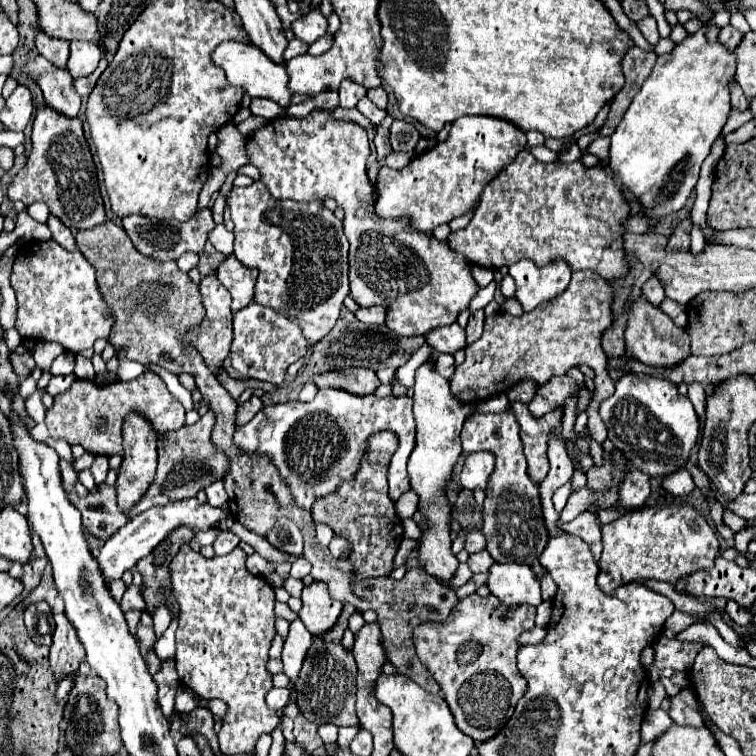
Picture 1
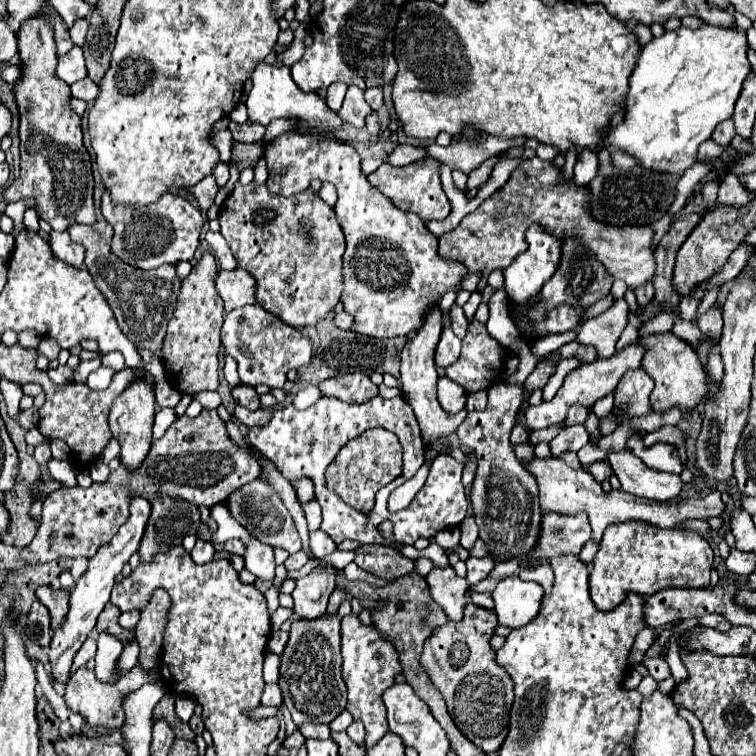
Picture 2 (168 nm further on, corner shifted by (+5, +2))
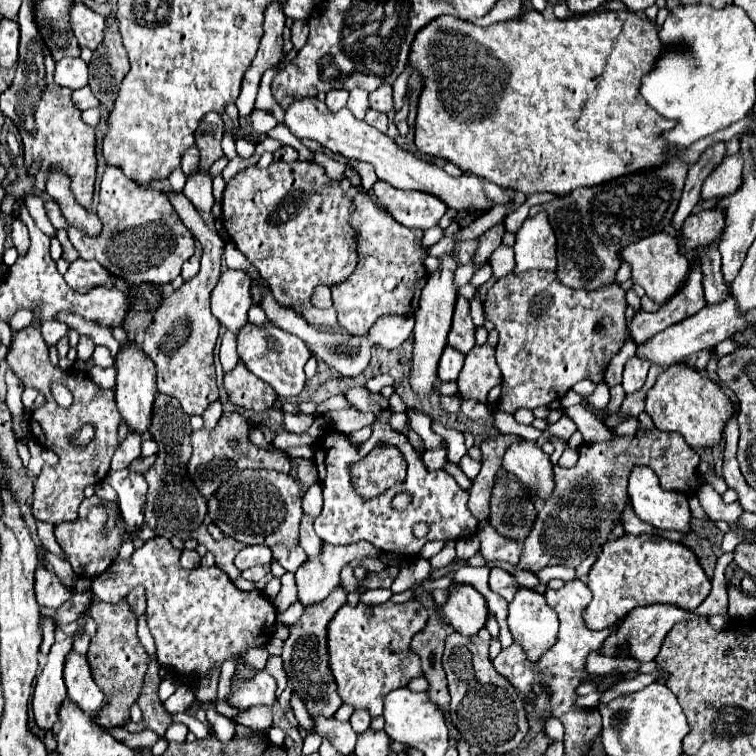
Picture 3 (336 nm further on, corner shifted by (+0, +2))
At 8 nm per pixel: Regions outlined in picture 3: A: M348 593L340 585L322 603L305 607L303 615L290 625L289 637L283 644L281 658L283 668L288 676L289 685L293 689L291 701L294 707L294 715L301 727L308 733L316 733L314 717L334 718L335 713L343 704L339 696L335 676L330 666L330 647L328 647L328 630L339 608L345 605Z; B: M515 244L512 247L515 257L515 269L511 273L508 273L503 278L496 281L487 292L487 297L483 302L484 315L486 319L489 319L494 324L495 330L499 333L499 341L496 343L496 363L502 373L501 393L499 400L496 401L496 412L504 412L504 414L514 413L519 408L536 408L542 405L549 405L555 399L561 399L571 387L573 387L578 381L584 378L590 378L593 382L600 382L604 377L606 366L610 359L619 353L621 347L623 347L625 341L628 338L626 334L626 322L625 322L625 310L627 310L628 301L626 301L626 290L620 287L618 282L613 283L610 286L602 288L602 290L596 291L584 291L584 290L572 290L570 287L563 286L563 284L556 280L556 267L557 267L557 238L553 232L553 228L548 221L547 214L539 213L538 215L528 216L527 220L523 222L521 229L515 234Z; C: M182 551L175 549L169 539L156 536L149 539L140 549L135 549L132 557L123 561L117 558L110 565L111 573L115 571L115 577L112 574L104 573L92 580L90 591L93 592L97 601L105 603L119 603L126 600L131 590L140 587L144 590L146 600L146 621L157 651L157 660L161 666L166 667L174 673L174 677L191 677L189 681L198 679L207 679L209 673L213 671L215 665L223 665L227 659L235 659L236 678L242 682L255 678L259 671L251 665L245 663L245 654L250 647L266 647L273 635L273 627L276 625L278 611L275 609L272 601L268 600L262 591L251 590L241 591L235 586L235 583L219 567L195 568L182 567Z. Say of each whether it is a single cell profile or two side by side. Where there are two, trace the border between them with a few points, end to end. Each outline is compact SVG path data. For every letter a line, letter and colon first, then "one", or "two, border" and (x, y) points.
A: two, border (293, 694), (299, 698), (298, 700), (313, 718)
B: two, border (555, 272), (532, 269), (519, 274), (511, 273)
C: one

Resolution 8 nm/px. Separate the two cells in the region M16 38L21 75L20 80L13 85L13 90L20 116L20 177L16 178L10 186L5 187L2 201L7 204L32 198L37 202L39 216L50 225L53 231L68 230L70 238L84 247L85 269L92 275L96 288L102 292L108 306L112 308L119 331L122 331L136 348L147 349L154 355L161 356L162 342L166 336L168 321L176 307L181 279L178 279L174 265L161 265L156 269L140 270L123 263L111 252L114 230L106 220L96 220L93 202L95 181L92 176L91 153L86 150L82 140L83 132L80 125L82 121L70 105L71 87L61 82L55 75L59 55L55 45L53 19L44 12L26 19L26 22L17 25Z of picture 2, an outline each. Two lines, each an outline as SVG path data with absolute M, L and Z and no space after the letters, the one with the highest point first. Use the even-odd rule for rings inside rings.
M44 12L26 19L26 22L17 25L16 38L21 75L20 80L13 85L13 90L20 116L20 177L16 178L10 186L5 187L2 201L7 204L34 199L37 202L39 216L50 225L53 231L67 231L73 224L91 225L97 217L93 202L95 181L92 176L91 153L86 150L82 140L81 118L70 105L71 87L61 82L55 75L59 55L55 45L53 19Z
M96 220L93 224L73 224L68 227L70 238L76 244L80 244L85 250L85 269L92 275L96 288L102 292L112 308L114 318L118 322L119 331L122 331L129 341L132 341L136 348L147 349L156 356L161 356L162 342L166 336L168 321L173 315L178 292L180 292L181 279L178 279L174 265L161 265L156 269L140 270L123 263L111 252L111 242L114 230L106 220Z

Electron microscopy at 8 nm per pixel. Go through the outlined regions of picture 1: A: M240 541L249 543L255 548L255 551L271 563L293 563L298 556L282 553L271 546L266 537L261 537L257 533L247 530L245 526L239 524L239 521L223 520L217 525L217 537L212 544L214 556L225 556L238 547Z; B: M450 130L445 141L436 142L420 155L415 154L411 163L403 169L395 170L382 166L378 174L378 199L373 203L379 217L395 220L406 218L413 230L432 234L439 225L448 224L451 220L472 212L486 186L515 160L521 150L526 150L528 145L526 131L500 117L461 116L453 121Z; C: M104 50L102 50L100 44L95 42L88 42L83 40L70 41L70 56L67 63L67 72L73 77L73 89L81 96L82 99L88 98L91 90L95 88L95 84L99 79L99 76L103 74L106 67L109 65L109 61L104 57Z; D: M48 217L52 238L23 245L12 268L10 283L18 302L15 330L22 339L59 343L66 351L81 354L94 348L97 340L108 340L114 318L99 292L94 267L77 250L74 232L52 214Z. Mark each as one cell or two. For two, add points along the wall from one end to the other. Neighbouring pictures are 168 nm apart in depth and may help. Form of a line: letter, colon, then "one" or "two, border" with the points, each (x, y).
A: two, border (217, 530), (231, 530), (241, 540)
B: one
C: two, border (102, 58), (90, 73), (73, 78)
D: two, border (51, 238), (66, 249), (76, 250)

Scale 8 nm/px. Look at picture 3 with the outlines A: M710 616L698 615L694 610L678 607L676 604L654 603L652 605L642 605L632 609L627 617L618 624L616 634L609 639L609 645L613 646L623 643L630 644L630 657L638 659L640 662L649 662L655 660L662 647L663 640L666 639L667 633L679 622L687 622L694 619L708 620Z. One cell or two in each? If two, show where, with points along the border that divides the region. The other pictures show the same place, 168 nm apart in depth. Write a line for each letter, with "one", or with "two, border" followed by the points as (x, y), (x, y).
A: one

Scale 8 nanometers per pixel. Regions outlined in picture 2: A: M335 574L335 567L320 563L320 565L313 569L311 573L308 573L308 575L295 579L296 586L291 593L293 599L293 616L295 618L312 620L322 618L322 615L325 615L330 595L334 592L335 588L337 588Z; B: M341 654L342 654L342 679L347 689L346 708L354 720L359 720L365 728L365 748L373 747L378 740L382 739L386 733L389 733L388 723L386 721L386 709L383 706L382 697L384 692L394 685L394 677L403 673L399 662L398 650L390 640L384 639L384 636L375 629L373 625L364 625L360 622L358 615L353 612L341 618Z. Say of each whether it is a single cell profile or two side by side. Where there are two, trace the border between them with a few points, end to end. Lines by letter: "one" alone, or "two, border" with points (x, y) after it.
A: one
B: one

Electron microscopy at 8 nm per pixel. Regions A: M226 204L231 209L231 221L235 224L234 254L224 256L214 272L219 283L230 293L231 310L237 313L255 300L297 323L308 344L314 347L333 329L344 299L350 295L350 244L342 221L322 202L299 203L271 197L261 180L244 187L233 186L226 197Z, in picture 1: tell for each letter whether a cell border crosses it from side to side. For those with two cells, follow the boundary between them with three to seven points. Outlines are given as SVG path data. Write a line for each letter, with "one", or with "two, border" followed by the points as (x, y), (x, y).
A: two, border (234, 254), (242, 264), (254, 267), (257, 270), (257, 278), (253, 289), (254, 299)

